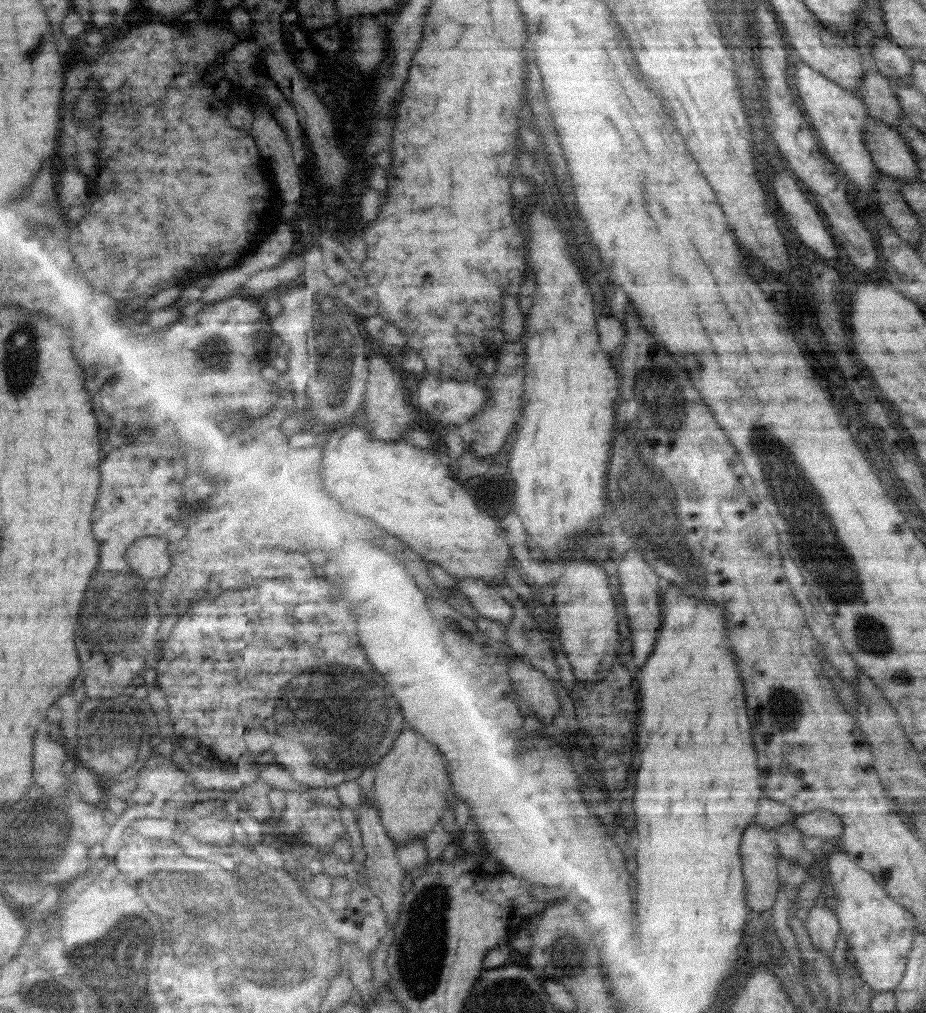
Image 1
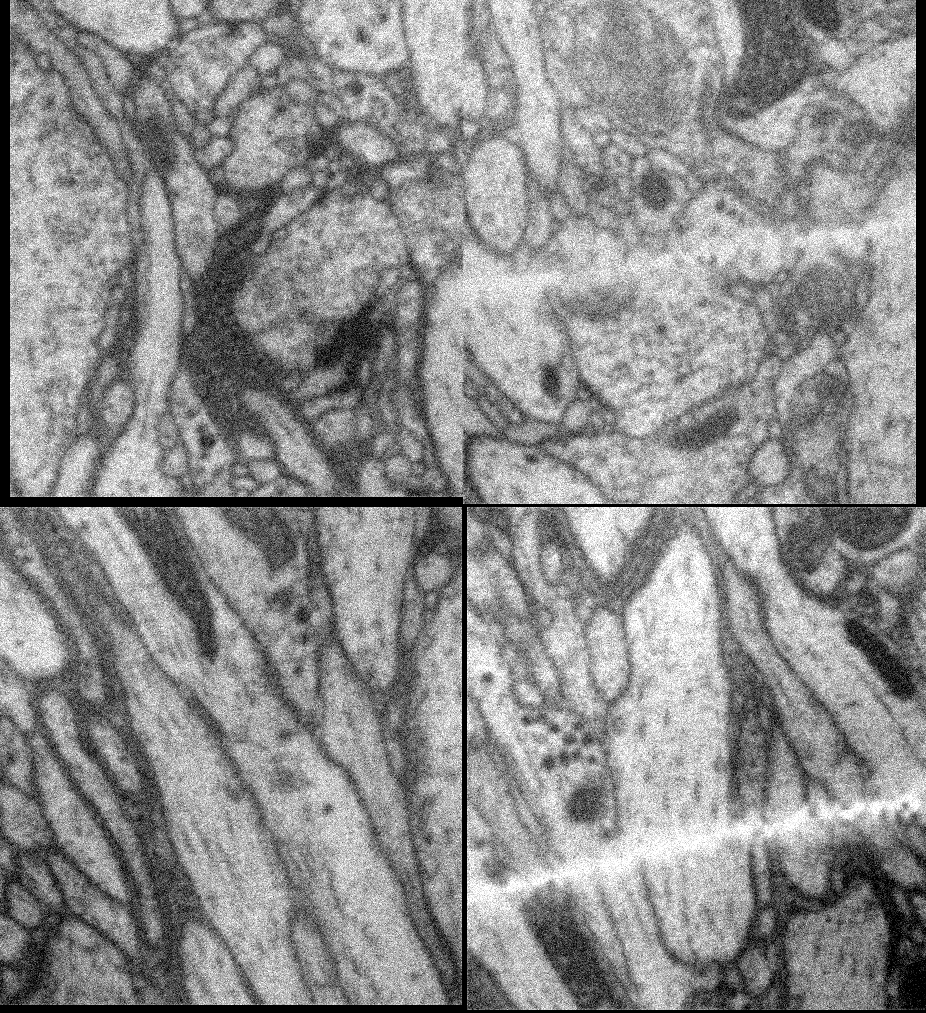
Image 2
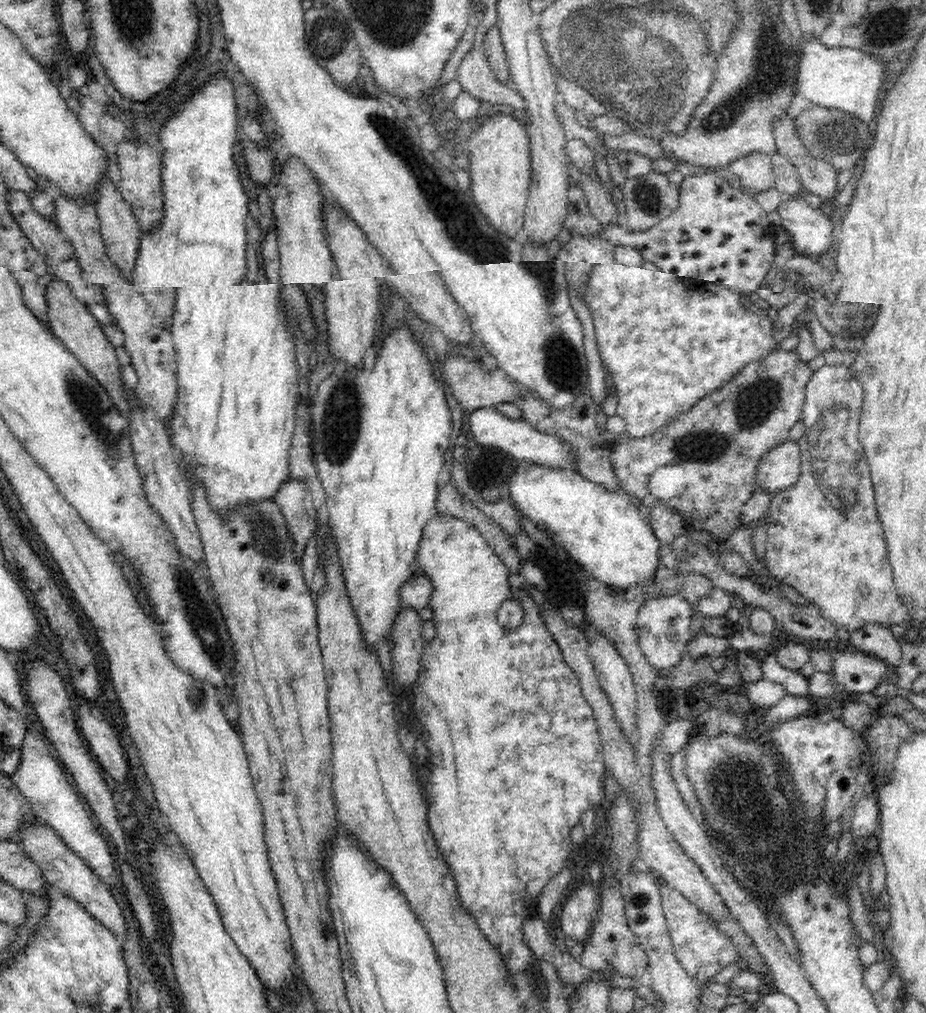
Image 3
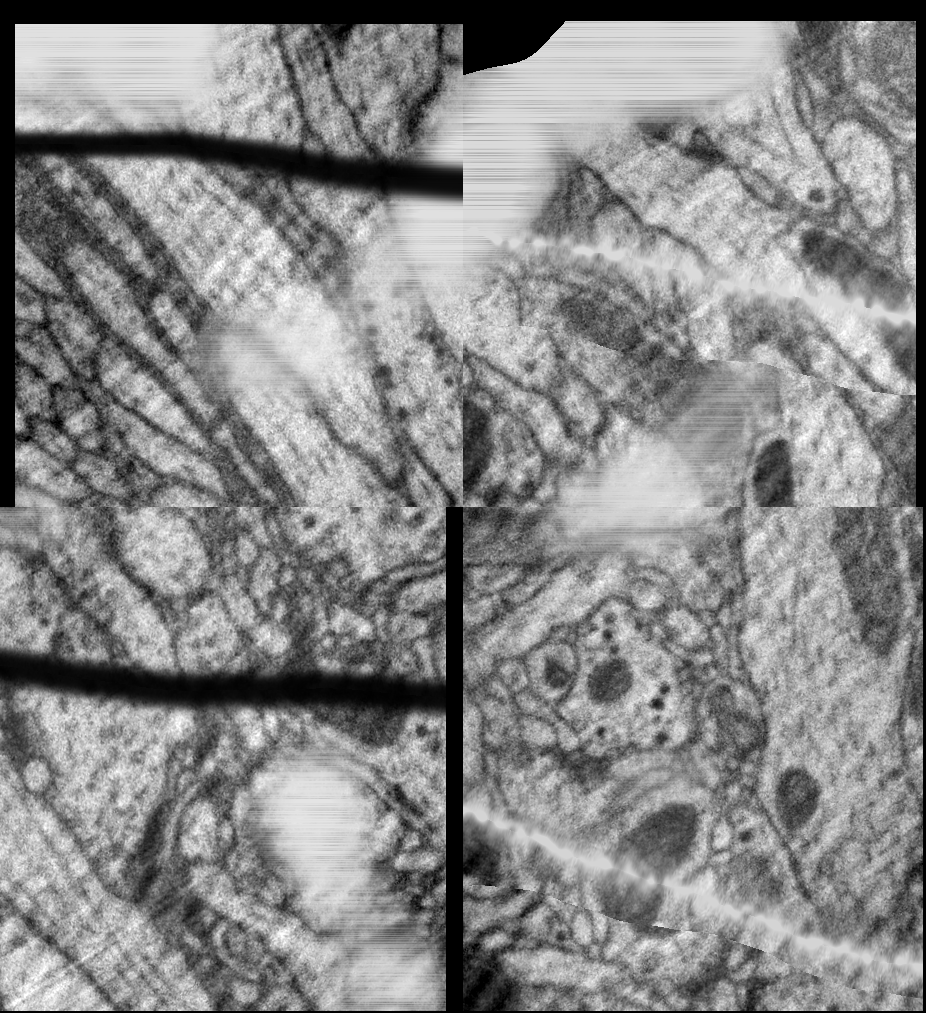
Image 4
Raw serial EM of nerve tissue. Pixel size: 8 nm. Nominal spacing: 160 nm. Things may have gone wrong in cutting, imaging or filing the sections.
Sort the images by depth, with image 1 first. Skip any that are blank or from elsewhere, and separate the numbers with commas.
1, 2, 3, 4

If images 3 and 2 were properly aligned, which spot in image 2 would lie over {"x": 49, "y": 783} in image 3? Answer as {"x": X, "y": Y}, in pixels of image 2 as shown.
{"x": 37, "y": 771}

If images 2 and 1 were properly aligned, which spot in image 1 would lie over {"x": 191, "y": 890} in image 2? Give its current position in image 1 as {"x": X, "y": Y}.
{"x": 754, "y": 96}

